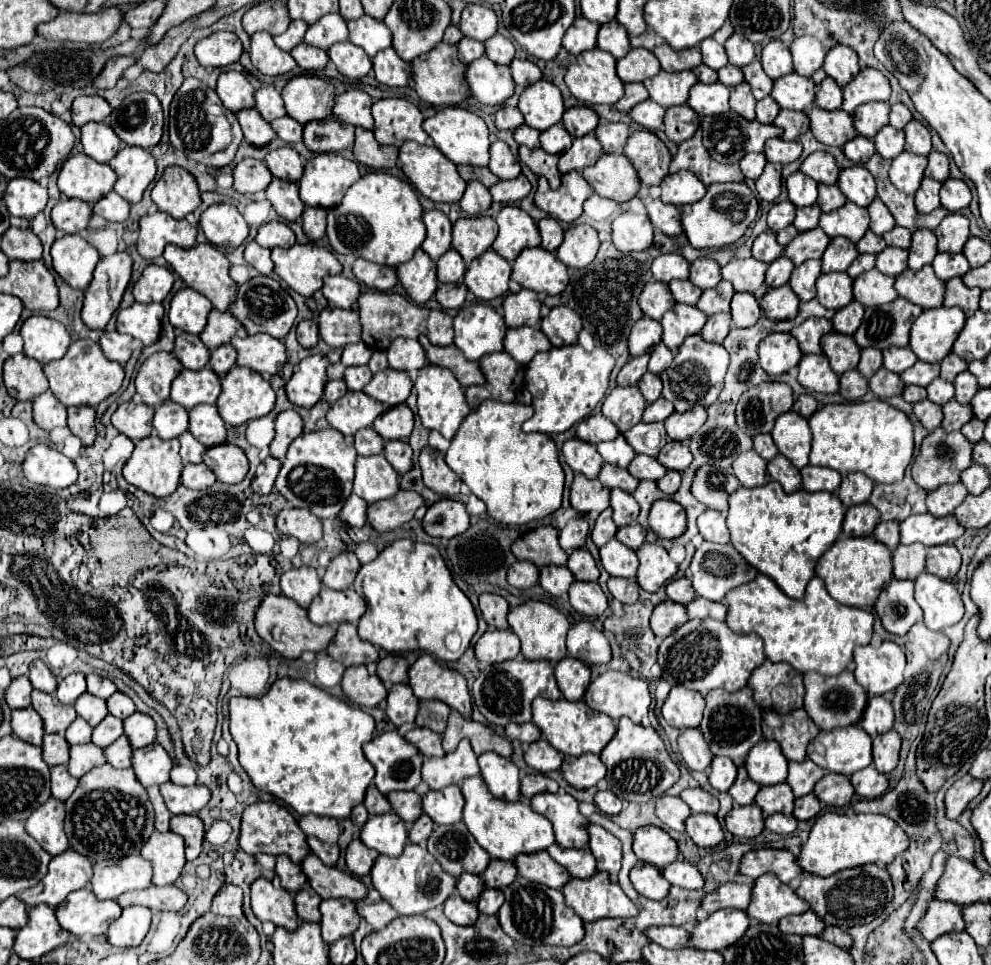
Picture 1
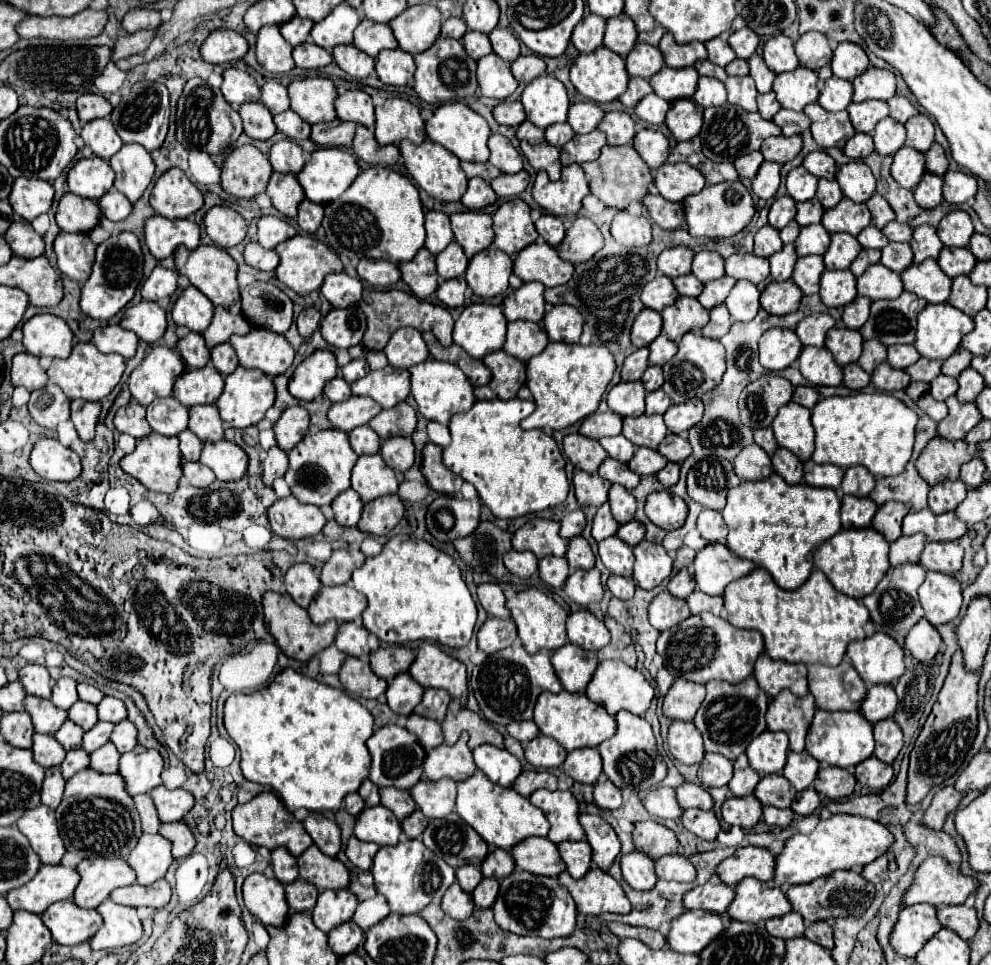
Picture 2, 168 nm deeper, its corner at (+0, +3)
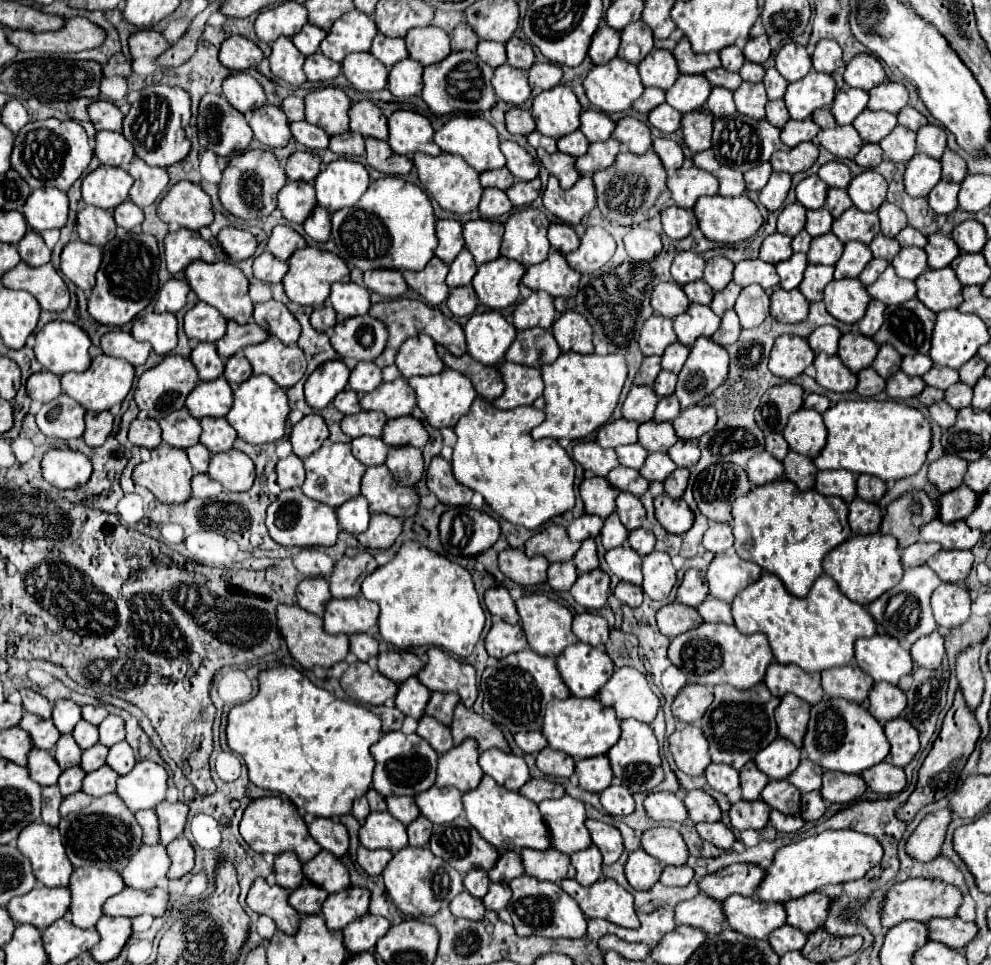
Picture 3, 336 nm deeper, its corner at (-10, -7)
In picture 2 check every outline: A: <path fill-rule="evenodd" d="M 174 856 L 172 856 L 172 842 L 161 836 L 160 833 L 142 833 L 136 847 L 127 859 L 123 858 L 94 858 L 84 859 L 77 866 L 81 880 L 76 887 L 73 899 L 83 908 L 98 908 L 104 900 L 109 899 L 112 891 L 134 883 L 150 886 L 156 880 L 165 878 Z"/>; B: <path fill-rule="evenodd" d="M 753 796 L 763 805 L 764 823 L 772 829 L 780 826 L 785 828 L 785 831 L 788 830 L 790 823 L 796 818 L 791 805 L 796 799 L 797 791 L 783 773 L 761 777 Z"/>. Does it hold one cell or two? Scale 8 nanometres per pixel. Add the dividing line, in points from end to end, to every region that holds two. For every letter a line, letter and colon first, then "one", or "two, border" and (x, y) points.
A: two, border (127, 859), (127, 863), (135, 871), (137, 882)
B: two, border (763, 807), (769, 805), (790, 808)

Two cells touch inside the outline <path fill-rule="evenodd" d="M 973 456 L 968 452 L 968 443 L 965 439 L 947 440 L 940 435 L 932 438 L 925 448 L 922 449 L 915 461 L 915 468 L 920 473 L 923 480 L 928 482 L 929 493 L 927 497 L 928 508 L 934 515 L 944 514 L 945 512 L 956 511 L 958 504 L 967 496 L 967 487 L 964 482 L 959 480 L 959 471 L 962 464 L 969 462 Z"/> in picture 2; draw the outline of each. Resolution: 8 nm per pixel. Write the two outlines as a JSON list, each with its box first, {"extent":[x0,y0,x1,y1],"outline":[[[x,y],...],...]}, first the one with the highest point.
[{"extent":[915,435,972,486],"outline":[[[936,435],[918,455],[915,468],[928,485],[935,486],[959,479],[960,467],[972,457],[965,439],[953,441]]]},{"extent":[928,479,967,515],"outline":[[[959,479],[945,481],[929,488],[928,508],[934,515],[956,511],[967,496],[967,487]]]}]

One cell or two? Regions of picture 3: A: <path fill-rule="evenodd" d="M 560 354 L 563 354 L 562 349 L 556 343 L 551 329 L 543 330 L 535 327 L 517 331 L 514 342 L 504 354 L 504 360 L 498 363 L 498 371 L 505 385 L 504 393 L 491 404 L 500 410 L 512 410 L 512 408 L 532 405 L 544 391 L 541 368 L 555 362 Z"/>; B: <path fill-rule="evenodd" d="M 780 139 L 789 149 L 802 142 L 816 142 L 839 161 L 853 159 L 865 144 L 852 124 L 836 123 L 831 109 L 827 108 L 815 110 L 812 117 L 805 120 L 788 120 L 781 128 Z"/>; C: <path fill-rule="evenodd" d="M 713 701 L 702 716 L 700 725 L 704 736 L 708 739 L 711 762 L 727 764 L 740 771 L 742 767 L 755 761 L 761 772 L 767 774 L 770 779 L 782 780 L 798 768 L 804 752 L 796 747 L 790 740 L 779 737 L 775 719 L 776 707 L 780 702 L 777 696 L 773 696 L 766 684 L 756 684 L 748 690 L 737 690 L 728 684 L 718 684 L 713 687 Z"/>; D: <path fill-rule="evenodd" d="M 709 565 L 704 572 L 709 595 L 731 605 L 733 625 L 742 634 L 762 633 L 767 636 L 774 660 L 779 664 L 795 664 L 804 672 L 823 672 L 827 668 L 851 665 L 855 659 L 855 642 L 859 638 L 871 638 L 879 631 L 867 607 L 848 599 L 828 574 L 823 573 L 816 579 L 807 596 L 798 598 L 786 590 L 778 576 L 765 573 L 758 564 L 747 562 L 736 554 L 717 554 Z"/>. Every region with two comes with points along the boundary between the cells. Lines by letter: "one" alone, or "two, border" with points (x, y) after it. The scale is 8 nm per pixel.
A: two, border (504, 360), (522, 364), (540, 369)
B: two, border (811, 118), (819, 128), (815, 137), (816, 141)
C: two, border (778, 737), (766, 745), (754, 757), (755, 760)
D: two, border (763, 571), (746, 587), (730, 604)

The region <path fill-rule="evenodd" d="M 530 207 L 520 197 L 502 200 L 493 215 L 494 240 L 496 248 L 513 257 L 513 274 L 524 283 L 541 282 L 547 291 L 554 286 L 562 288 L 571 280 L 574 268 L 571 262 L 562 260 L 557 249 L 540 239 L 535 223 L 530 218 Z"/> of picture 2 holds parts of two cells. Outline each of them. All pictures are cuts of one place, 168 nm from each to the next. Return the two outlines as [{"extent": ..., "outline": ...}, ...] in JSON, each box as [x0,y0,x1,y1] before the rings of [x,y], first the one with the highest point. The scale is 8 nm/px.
[{"extent":[493,197,540,257],"outline":[[[520,197],[502,200],[493,215],[493,245],[510,257],[540,238],[530,218],[530,207]]]},{"extent":[513,239,574,291],"outline":[[[542,239],[520,250],[513,259],[513,274],[524,283],[541,282],[547,291],[554,286],[562,288],[571,280],[574,268],[571,262],[562,260],[557,249]]]}]

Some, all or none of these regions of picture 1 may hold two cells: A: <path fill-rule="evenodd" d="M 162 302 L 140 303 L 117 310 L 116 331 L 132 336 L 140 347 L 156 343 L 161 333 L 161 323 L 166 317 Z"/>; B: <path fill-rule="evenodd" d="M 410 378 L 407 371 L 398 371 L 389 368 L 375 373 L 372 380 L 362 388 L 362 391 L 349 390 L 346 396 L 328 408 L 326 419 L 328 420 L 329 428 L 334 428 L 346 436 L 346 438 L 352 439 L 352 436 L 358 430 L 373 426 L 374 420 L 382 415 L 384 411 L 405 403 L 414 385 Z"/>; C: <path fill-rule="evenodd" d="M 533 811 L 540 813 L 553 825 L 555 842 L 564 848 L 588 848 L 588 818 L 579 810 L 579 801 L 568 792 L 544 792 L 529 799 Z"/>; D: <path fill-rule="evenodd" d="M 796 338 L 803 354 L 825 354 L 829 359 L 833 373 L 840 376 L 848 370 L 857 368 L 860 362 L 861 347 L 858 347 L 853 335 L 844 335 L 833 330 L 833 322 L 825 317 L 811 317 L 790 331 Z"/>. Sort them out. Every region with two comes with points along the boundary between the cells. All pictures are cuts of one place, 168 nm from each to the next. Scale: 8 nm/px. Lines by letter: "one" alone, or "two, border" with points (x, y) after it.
A: one
B: two, border (362, 391), (380, 402), (387, 409)
C: one
D: two, border (832, 331), (827, 332), (820, 340), (823, 353)

